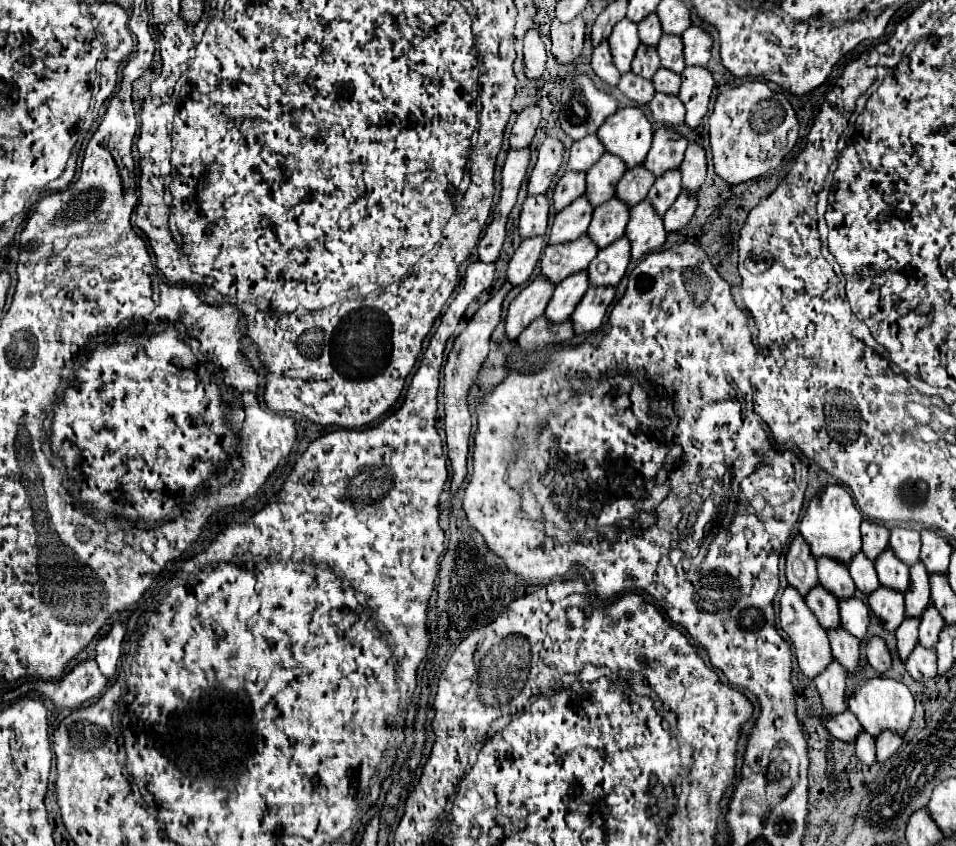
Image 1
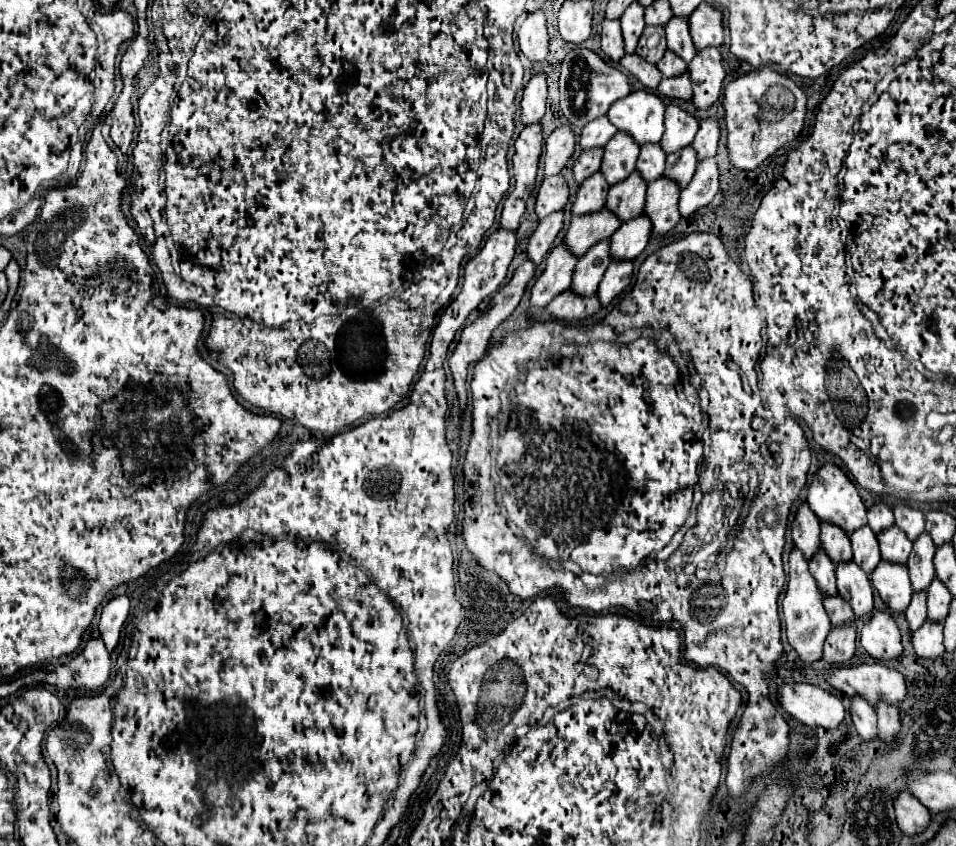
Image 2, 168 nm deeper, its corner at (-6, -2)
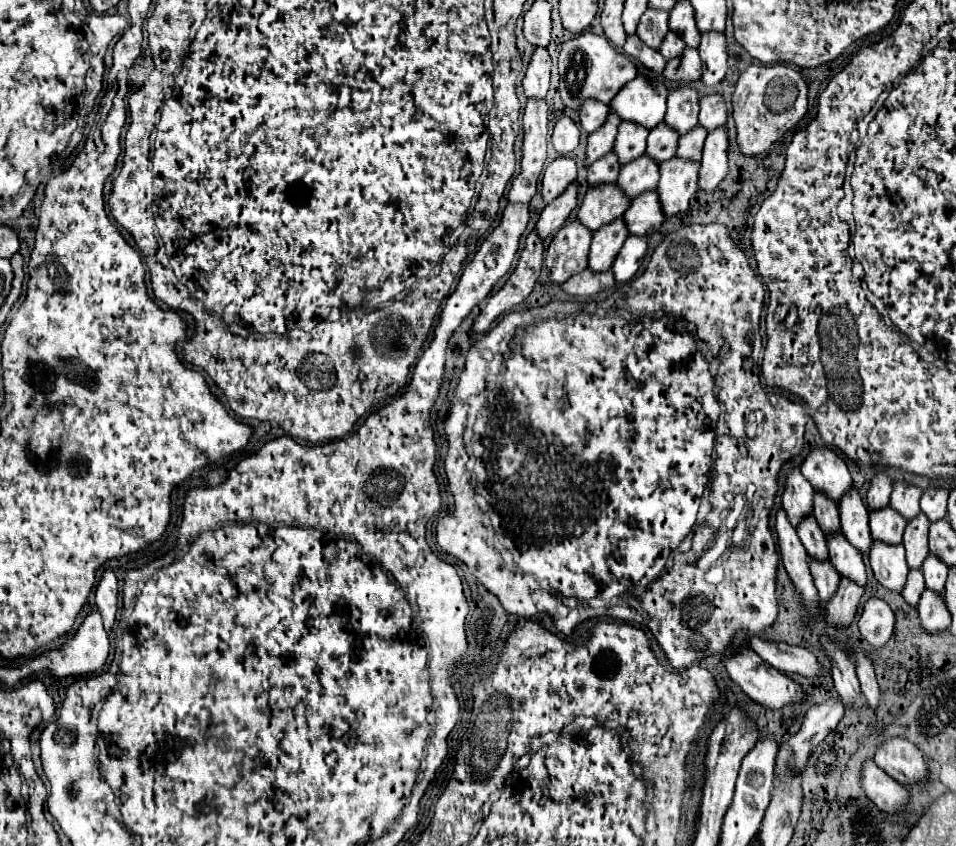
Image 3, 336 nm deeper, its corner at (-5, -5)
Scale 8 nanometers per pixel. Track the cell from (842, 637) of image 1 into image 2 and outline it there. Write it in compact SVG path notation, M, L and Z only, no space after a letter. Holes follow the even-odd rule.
M828 597L824 599L824 609L832 621L834 627L842 627L846 623L854 623L856 621L856 615L852 613L850 605L842 601L842 597Z

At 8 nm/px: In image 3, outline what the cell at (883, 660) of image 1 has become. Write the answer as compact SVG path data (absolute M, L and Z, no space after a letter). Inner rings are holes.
M869 598L863 604L859 630L867 642L871 642L873 646L883 646L893 634L893 624L895 624L895 616L885 600Z

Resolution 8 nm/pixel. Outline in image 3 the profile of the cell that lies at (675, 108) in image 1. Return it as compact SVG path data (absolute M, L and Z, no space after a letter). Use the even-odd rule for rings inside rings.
M685 48L681 58L673 58L673 62L667 62L663 76L667 80L673 80L673 82L691 84L691 82L701 78L701 70L703 70L703 66L701 66L699 52Z

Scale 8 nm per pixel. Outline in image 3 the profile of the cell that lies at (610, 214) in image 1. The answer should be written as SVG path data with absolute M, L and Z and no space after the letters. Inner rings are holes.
M643 154L641 158L635 158L635 162L621 166L617 184L629 196L637 196L645 190L653 190L657 186L657 178L659 178L659 162L653 162L653 158Z

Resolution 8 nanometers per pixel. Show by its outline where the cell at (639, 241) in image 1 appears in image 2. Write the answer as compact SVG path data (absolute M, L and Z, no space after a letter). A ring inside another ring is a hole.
M660 177L648 183L644 215L652 223L652 237L668 233L680 221L678 197L680 197L680 187L674 181Z

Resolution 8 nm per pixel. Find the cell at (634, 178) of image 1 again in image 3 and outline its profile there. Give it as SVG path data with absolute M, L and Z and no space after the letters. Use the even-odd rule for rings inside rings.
M663 122L661 126L655 126L649 132L649 138L647 138L647 154L651 158L659 160L659 162L669 160L677 152L677 140L679 140L677 130L669 130L669 126L665 126L665 122Z

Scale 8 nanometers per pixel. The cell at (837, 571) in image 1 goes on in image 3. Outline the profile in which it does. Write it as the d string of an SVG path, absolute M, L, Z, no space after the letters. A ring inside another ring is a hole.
M825 494L813 496L813 514L815 514L815 518L825 534L837 532L841 528L837 502L829 502L829 498L825 498Z

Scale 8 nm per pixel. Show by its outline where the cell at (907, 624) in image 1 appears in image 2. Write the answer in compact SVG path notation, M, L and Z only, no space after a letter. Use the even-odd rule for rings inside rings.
M924 591L912 593L910 607L906 609L906 619L908 619L910 631L916 631L926 621L926 593Z

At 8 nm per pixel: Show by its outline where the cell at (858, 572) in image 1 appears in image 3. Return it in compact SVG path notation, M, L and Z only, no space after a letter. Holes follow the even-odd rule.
M853 486L853 490L841 498L839 514L841 514L841 530L849 538L849 542L859 548L861 552L869 552L869 546L873 544L871 532L869 532L869 510L863 504L859 490Z

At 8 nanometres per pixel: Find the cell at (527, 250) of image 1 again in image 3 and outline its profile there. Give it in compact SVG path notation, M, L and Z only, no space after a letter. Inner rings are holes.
M577 180L569 184L569 190L565 190L565 194L561 194L557 200L549 202L543 208L541 218L537 222L539 236L545 240L551 232L557 232L565 224L569 214L575 210L575 206L577 206Z

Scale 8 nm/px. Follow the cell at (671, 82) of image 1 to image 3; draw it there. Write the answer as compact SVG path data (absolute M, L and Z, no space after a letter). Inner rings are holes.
M669 30L667 36L665 36L665 42L661 44L659 50L661 50L661 54L665 56L665 60L671 60L671 58L679 56L679 54L683 52L683 48L685 48L685 42L681 40L681 36L679 36L677 32Z

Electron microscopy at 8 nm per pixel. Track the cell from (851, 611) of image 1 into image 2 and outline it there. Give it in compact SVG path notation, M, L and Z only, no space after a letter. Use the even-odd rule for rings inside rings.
M842 563L836 567L836 579L838 579L838 593L846 603L850 603L854 615L858 619L872 615L874 611L874 593L870 577L856 565L856 563Z

